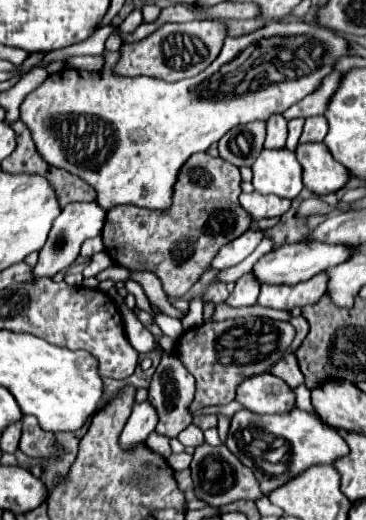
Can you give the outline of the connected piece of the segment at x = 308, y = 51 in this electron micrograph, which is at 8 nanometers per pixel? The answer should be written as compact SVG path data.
M269 22L261 30L239 38L227 38L219 56L201 74L179 82L165 82L151 76L119 76L113 74L115 64L121 60L121 50L105 50L105 64L97 72L65 68L51 74L39 88L25 96L21 104L21 122L31 130L31 138L39 156L57 168L67 170L93 184L97 202L109 210L117 204L135 204L151 210L169 206L173 182L183 162L195 154L205 152L227 130L237 124L265 120L269 114L283 112L291 104L311 94L321 78L331 72L333 64L349 54L347 40L335 36L325 28L305 22Z

